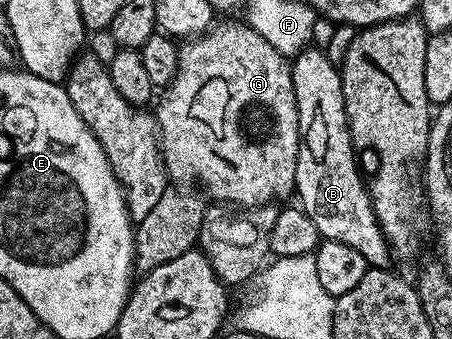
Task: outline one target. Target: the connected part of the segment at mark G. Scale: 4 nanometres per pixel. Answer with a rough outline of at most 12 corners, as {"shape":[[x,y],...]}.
{"shape":[[251,26],[180,46],[155,108],[170,182],[294,192],[290,62]]}

